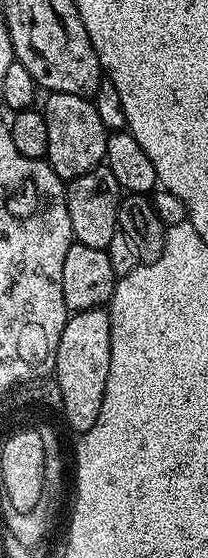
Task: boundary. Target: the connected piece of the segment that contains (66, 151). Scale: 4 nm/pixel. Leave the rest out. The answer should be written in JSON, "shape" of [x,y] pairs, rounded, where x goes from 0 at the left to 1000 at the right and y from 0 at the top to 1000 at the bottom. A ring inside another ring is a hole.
{"shape":[[[240,165],[212,179],[207,199],[226,219],[226,285],[284,321],[327,326],[490,299],[529,238],[495,226],[476,211],[476,197],[457,197],[442,177],[380,168]]]}

